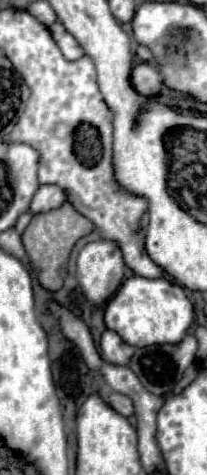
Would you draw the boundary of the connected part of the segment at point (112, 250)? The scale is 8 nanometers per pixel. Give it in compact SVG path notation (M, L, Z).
M96 240L88 242L78 256L76 280L82 294L94 302L106 302L118 290L124 276L124 258L116 242Z

